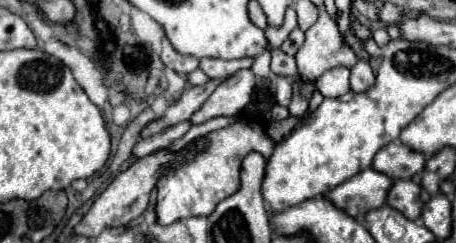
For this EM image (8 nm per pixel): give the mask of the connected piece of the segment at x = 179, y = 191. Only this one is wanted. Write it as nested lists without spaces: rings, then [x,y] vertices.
[[[240,120],[222,130],[210,132],[206,136],[210,140],[208,150],[198,152],[194,160],[172,168],[166,176],[158,180],[158,198],[156,198],[156,218],[158,224],[166,226],[176,220],[186,220],[188,216],[210,216],[220,200],[232,196],[240,188],[240,164],[242,158],[256,150],[264,158],[270,158],[274,150],[274,142],[268,138],[262,124],[254,120]]]

